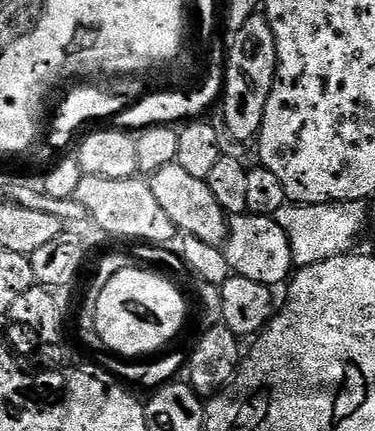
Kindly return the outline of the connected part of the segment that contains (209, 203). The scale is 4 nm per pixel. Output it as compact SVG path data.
M175 161L155 171L148 179L148 183L151 192L155 192L155 201L158 202L159 208L167 212L174 227L182 235L203 240L203 244L224 247L225 237L229 231L227 214L221 209L219 200L215 200L206 179L189 175Z

